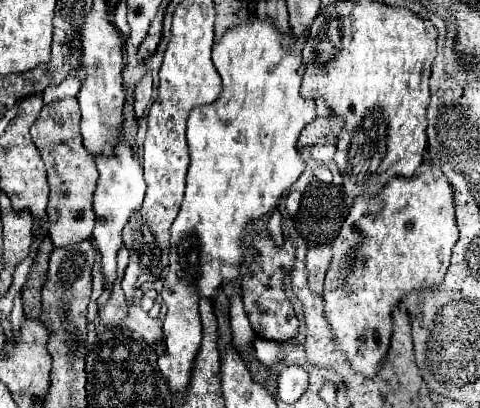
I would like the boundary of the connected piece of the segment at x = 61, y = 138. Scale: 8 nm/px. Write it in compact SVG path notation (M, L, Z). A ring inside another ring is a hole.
M63 98L51 104L45 104L39 118L31 126L31 138L41 152L41 158L47 168L49 178L49 236L55 248L77 244L91 238L95 226L93 214L93 192L97 182L97 168L93 156L83 146L79 132L79 104L77 98Z

